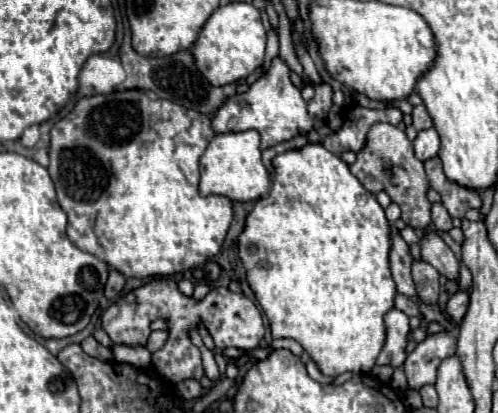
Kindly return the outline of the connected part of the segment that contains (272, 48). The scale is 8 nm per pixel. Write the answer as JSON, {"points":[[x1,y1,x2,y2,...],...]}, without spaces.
{"points":[[271,29,269,37,267,37,267,57,265,57,265,63,263,63,263,69,269,67,269,61,279,53,279,39,277,39,277,33]]}

